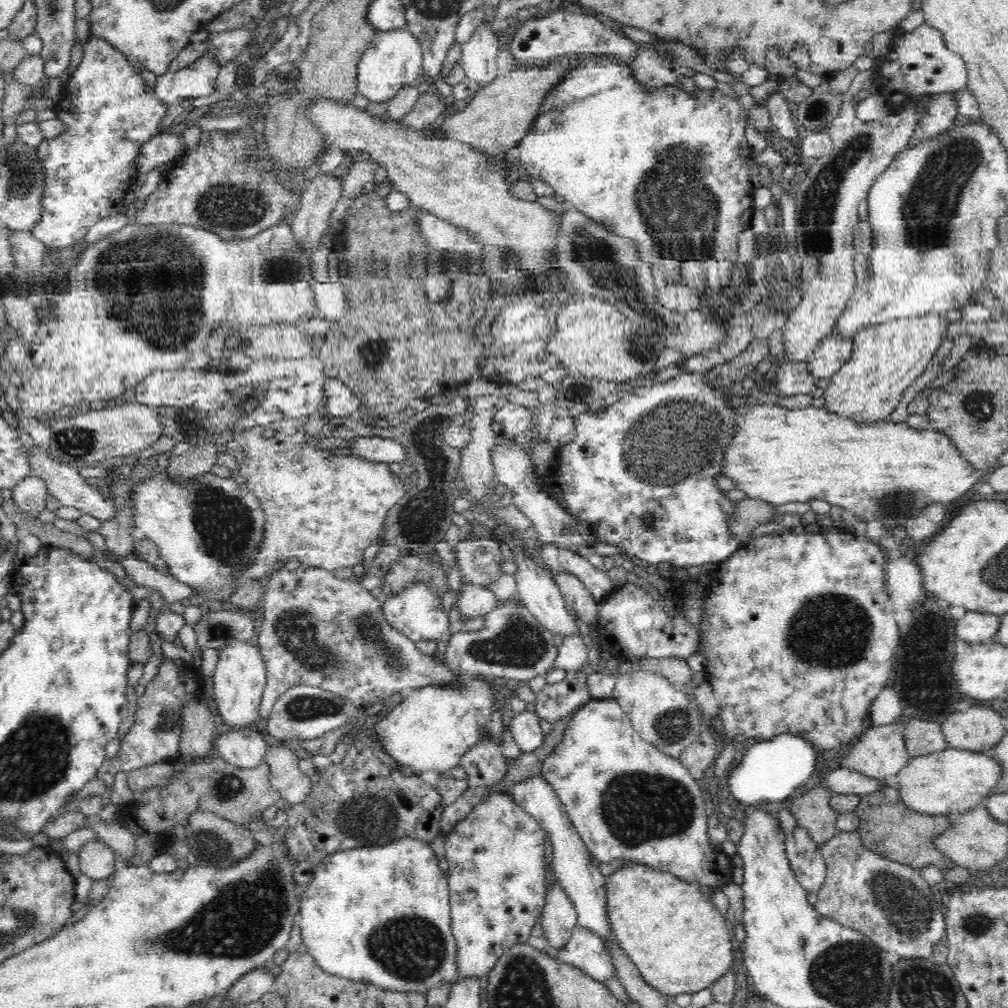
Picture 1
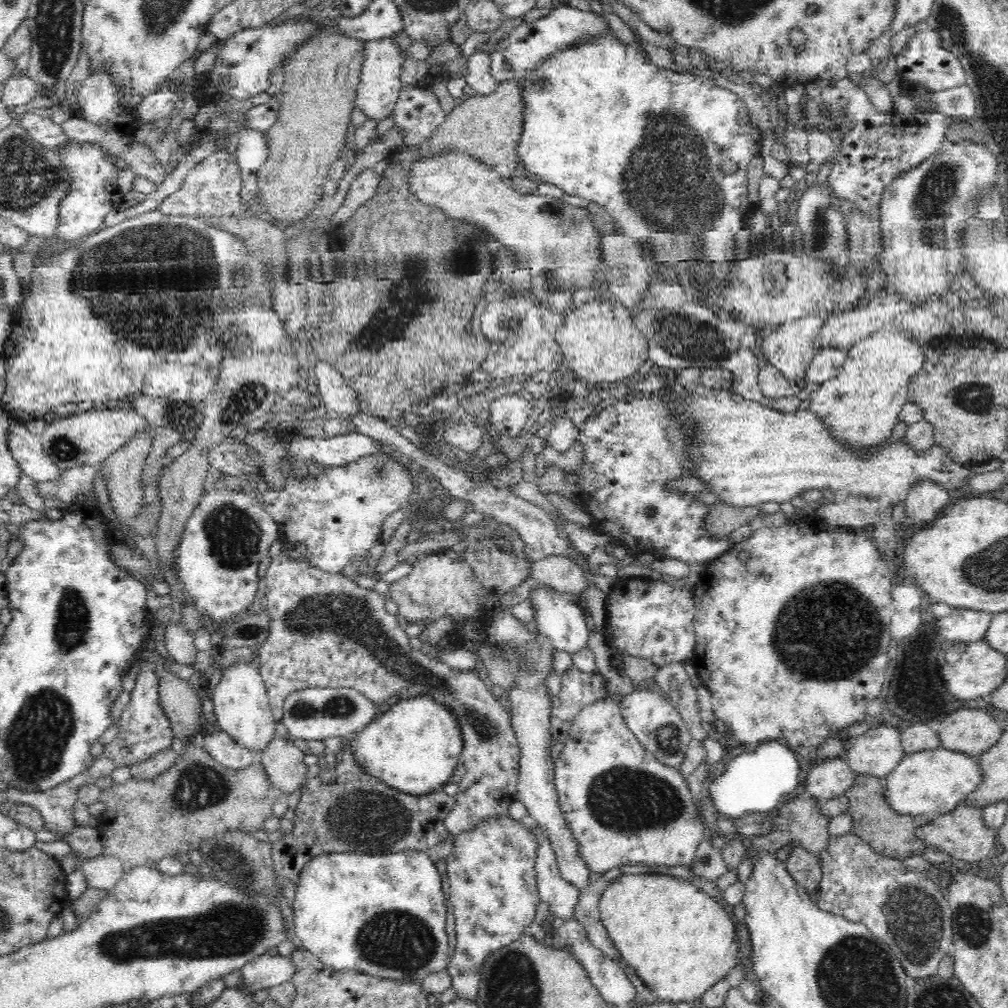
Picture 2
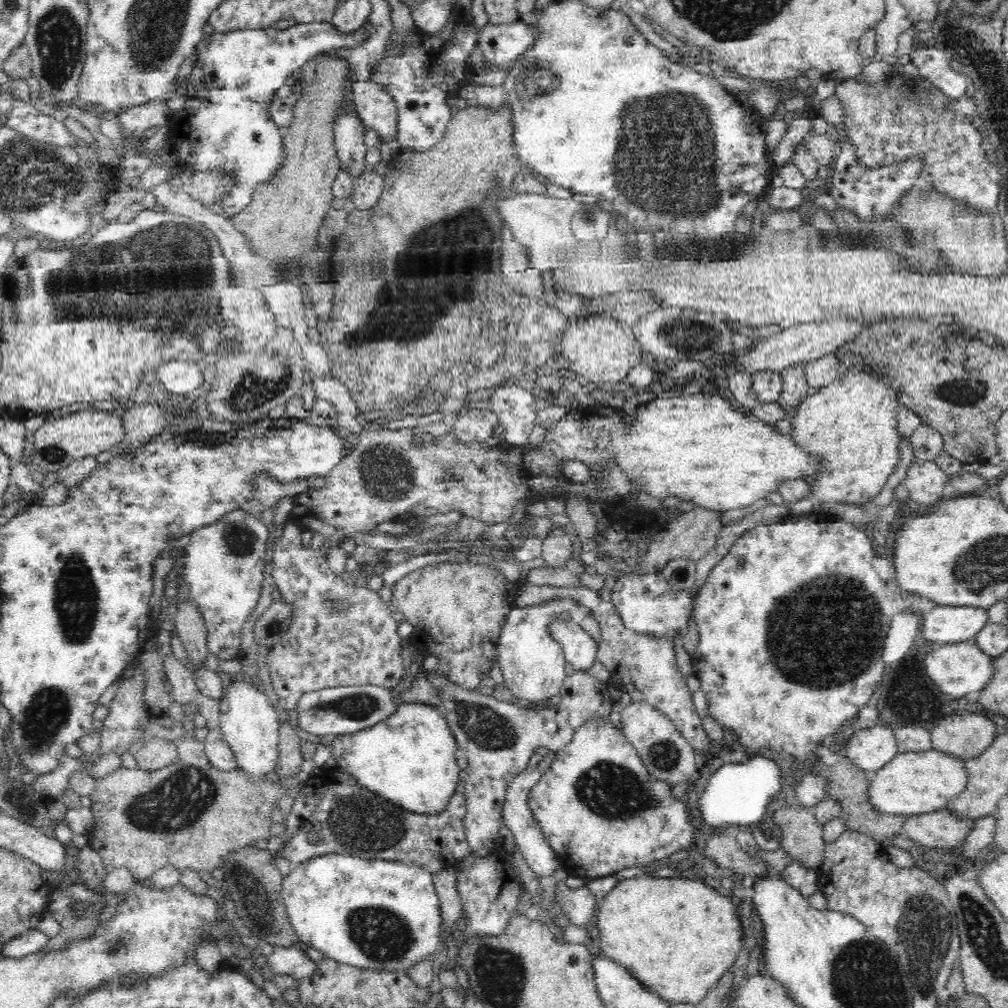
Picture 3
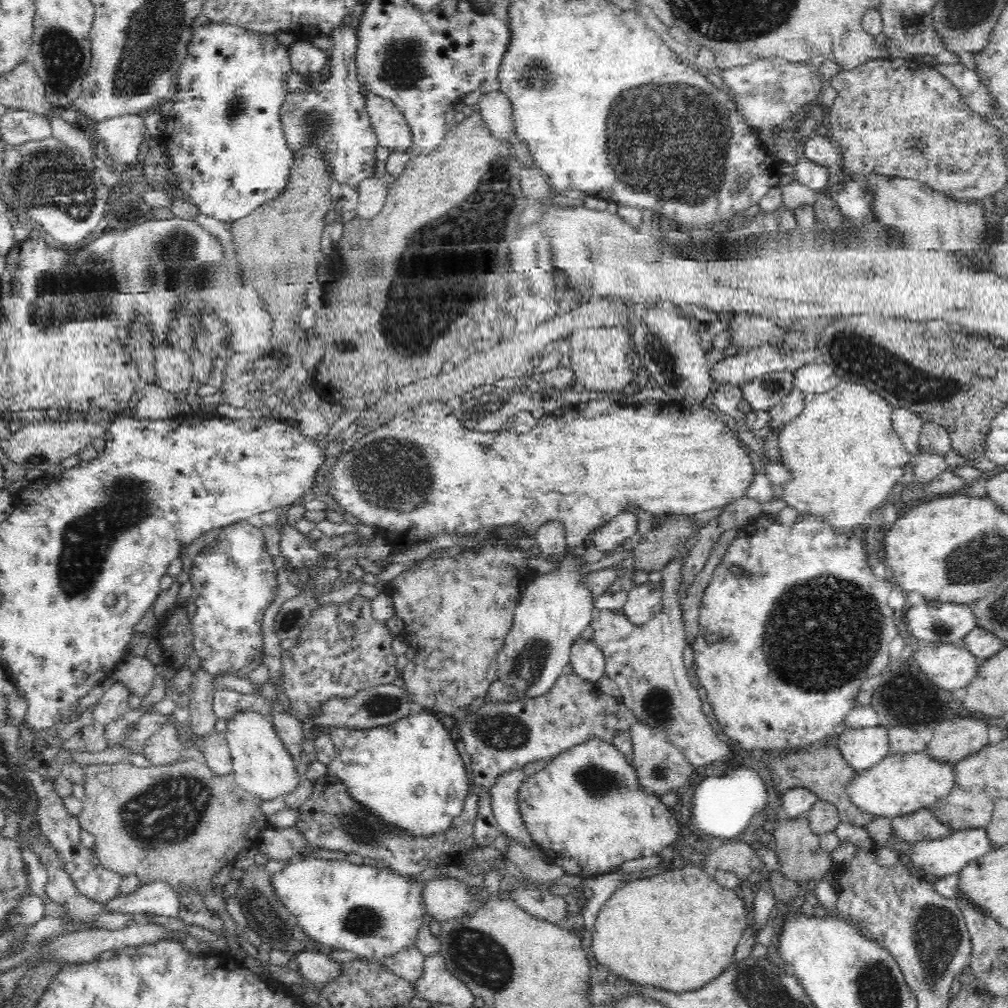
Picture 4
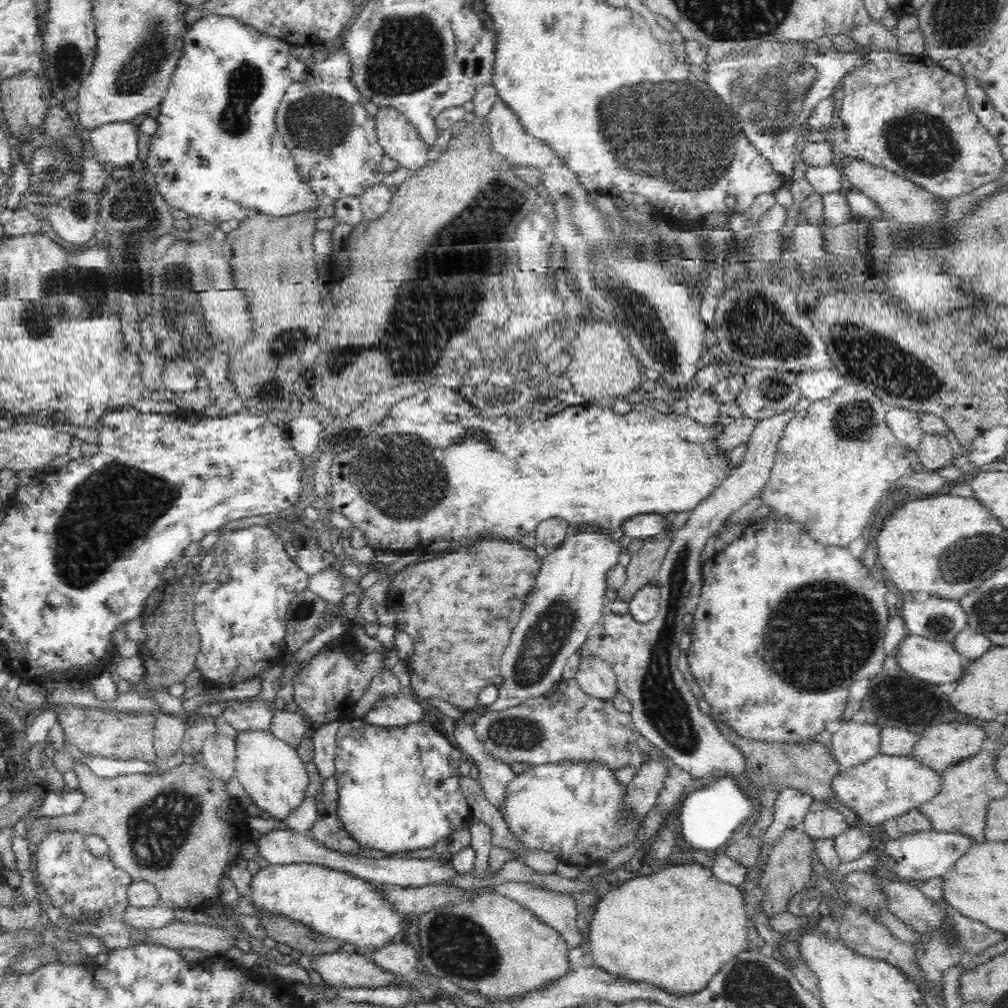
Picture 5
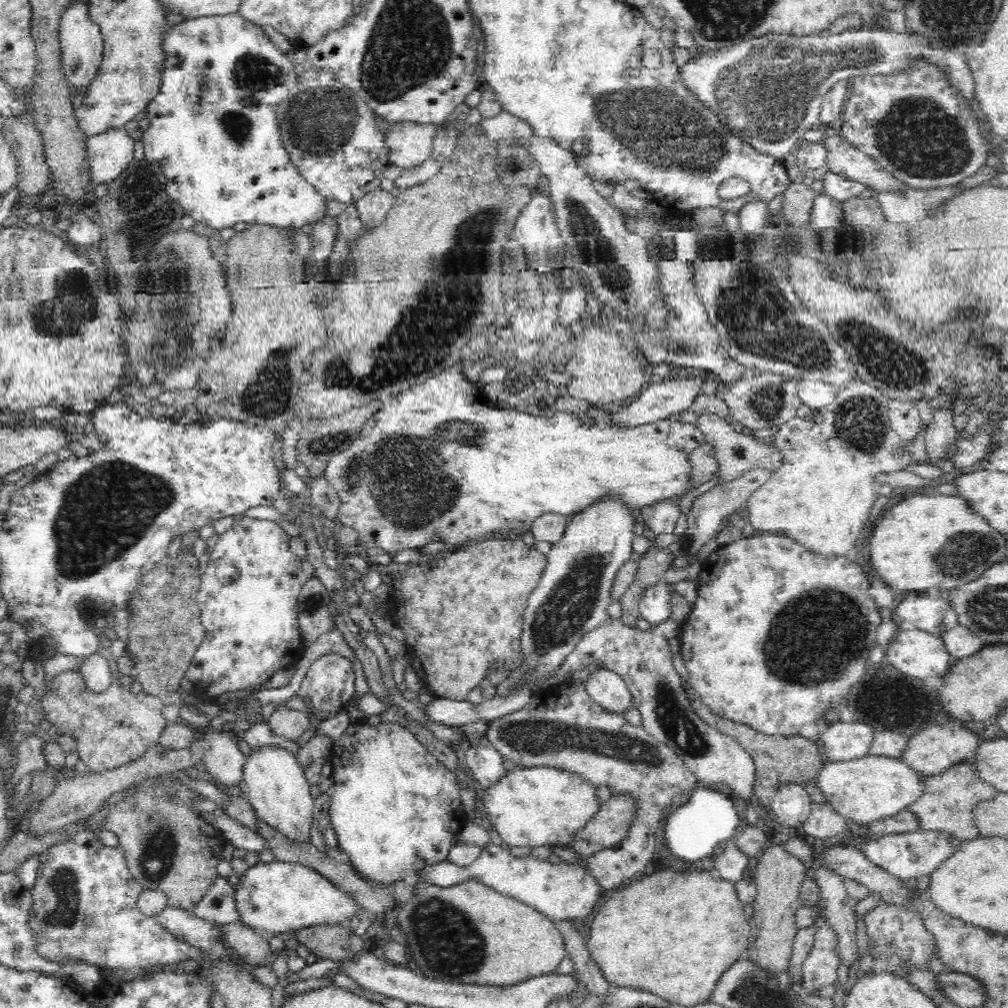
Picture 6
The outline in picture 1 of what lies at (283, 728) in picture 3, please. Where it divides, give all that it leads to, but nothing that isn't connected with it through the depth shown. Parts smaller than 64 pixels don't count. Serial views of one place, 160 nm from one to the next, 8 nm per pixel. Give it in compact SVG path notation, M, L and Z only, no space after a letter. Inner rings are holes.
M278 742L268 743L263 762L269 766L269 777L271 778L272 787L281 794L281 798L283 798L287 806L304 802L311 789L311 776L304 774L300 770L300 759L290 748Z

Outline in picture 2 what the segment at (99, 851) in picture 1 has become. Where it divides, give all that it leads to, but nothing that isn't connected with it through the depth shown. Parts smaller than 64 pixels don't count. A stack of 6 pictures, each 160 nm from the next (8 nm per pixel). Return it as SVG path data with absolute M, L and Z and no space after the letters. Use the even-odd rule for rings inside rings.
M112 856L86 859L83 870L88 887L104 892L113 890L126 874L122 861Z

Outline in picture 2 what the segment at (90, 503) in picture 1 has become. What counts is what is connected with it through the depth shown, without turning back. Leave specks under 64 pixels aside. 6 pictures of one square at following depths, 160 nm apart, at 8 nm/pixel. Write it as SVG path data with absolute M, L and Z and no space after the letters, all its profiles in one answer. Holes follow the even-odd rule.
M15 422L8 430L10 453L16 460L21 473L39 483L54 480L62 472L42 451L40 436L30 434L23 425Z

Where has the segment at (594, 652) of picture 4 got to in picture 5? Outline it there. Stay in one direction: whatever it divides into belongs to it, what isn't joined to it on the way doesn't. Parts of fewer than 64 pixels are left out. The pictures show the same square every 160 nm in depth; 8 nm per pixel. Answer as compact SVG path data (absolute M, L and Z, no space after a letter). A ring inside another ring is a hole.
M581 658L575 680L588 696L598 700L612 700L619 692L617 674L600 658Z

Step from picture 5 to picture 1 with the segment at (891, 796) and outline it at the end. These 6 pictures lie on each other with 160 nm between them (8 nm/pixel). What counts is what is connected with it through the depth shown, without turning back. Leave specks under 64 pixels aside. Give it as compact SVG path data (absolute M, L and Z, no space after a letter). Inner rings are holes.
M946 748L925 755L916 755L897 772L901 804L913 812L944 815L954 820L973 806L983 802L982 797L997 786L1001 766L991 753Z

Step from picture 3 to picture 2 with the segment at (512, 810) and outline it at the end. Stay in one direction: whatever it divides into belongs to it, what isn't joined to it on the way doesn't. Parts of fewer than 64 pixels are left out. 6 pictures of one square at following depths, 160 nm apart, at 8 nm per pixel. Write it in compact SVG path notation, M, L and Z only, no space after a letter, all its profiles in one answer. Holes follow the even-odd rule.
M533 818L529 828L535 842L533 864L539 899L548 905L550 920L556 917L563 921L572 920L581 890L562 877L546 829Z

